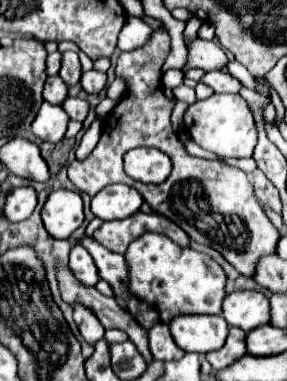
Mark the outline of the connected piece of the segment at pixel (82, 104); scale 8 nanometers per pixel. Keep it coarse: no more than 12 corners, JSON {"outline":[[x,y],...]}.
{"outline":[[66,98],[62,108],[72,120],[82,122],[88,114],[88,102]]}

